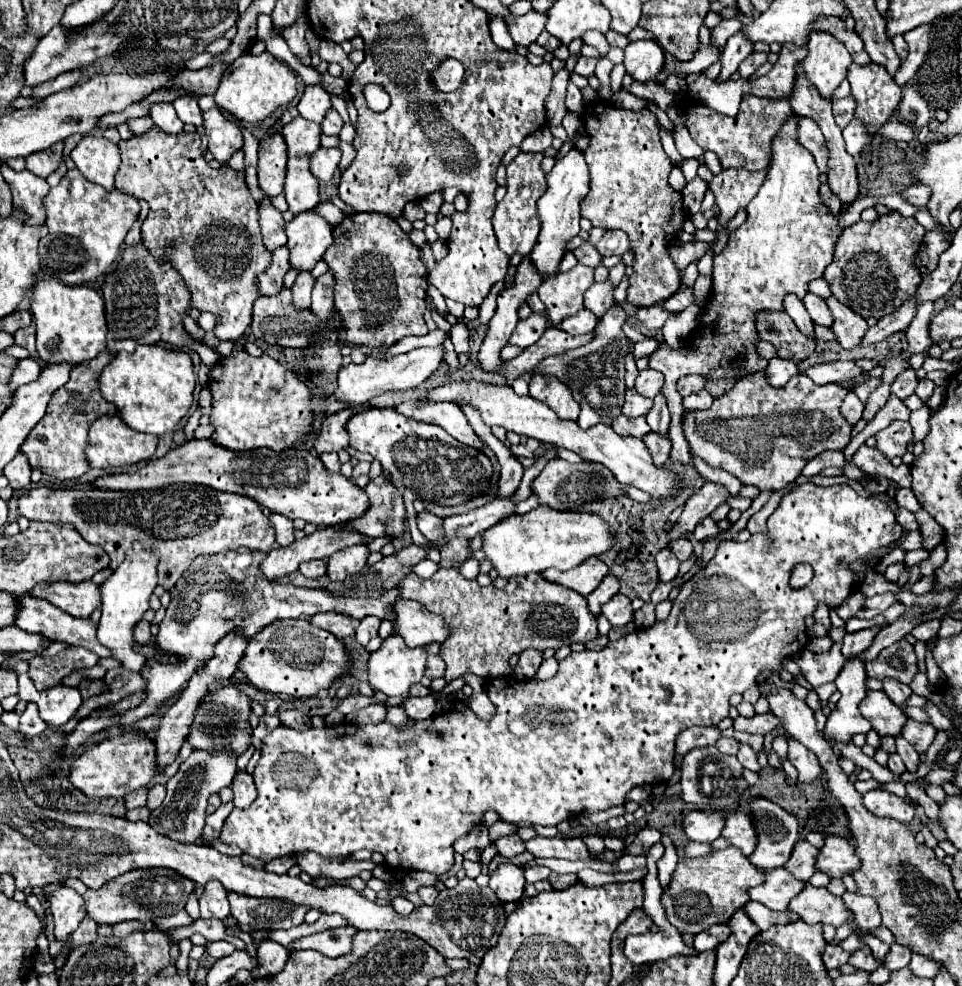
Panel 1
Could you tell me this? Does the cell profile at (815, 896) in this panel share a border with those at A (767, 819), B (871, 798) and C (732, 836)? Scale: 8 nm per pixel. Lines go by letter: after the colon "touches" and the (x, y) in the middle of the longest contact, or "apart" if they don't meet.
A: apart
B: apart
C: apart

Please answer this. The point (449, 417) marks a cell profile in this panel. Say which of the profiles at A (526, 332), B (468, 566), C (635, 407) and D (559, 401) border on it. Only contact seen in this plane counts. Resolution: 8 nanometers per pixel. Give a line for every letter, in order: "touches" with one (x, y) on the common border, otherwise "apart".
A: apart
B: apart
C: apart
D: apart

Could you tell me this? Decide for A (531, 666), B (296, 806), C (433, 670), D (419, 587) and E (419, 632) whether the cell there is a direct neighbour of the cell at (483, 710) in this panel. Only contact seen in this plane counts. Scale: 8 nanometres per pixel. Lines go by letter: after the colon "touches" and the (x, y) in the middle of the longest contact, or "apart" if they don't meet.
A: apart
B: touches (489, 700)
C: apart
D: touches (474, 674)
E: apart

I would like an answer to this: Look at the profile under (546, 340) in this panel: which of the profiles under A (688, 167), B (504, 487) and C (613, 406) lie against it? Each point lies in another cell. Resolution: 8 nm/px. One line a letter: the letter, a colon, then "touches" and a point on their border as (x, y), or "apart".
A: apart
B: apart
C: touches (563, 352)

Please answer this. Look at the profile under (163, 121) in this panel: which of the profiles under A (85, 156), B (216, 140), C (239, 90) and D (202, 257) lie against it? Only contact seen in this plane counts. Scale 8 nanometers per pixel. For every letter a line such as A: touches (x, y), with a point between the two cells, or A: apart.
A: apart
B: apart
C: apart
D: touches (168, 132)

